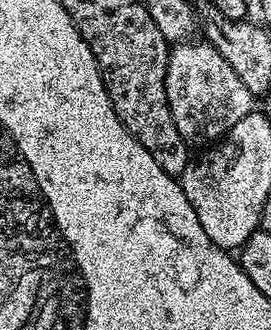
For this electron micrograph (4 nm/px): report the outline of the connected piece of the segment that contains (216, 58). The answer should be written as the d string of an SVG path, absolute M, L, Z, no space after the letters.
M184 41L170 48L167 56L165 89L177 133L181 133L184 143L211 145L223 138L228 131L253 110L253 97L249 89L233 73L233 65L217 53L214 45L206 41Z

